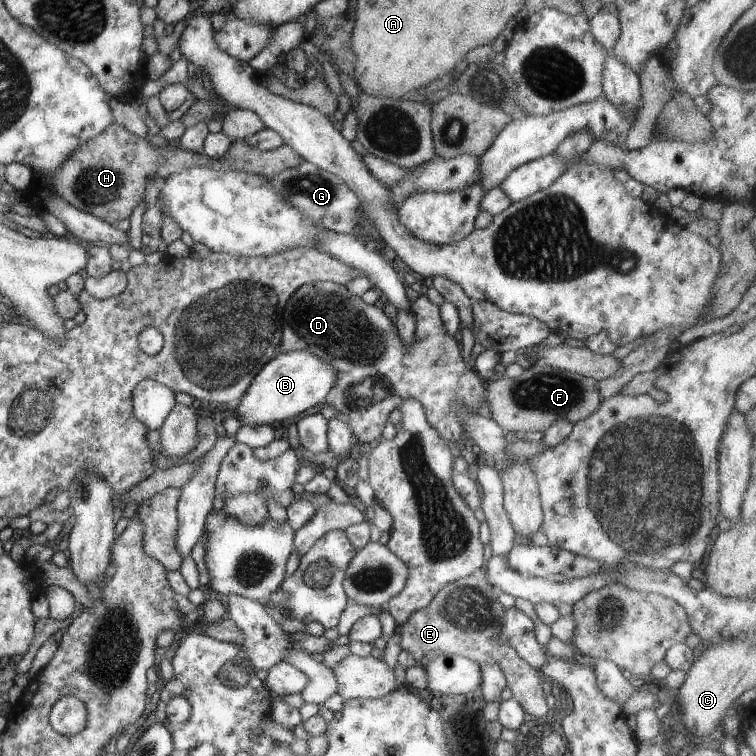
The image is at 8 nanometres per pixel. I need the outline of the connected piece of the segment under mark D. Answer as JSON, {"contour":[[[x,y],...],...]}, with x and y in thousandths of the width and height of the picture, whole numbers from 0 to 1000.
{"contour":[[[438,372],[403,374],[378,397],[372,419],[373,447],[366,464],[403,464],[437,481],[443,491],[443,503],[427,532],[448,548],[459,550],[459,561],[471,585],[481,591],[491,590],[503,581],[504,569],[513,558],[512,550],[536,528],[545,526],[554,532],[565,558],[594,586],[614,579],[614,566],[598,544],[598,530],[611,530],[614,540],[622,546],[630,546],[631,540],[643,530],[642,507],[612,480],[604,452],[586,434],[582,405],[567,399],[562,386],[554,381],[554,392],[542,402],[542,410],[550,421],[548,443],[542,454],[536,455],[525,439],[525,433],[501,406],[487,403],[476,392],[463,388],[456,377]]]}

